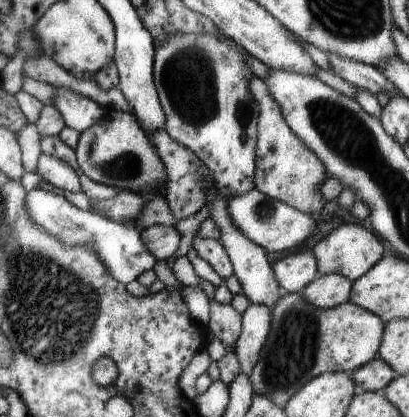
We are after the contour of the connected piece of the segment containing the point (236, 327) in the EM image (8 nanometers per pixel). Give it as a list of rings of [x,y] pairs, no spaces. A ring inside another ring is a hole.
[[[210,283],[200,285],[206,297],[210,299],[210,311],[208,311],[208,333],[212,339],[220,339],[226,351],[232,351],[240,333],[242,333],[242,317],[230,307],[230,305],[220,305],[214,301],[214,287]]]

